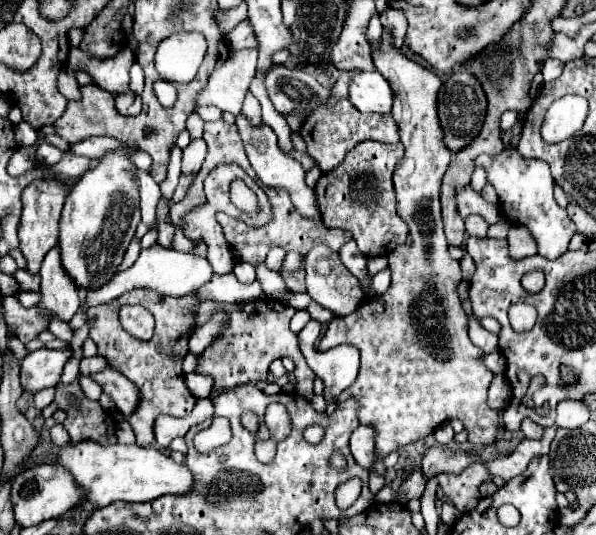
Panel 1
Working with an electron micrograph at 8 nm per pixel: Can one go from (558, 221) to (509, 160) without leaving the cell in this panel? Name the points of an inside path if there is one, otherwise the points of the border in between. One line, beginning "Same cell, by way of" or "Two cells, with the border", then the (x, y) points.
Same cell, by way of (551, 229)

